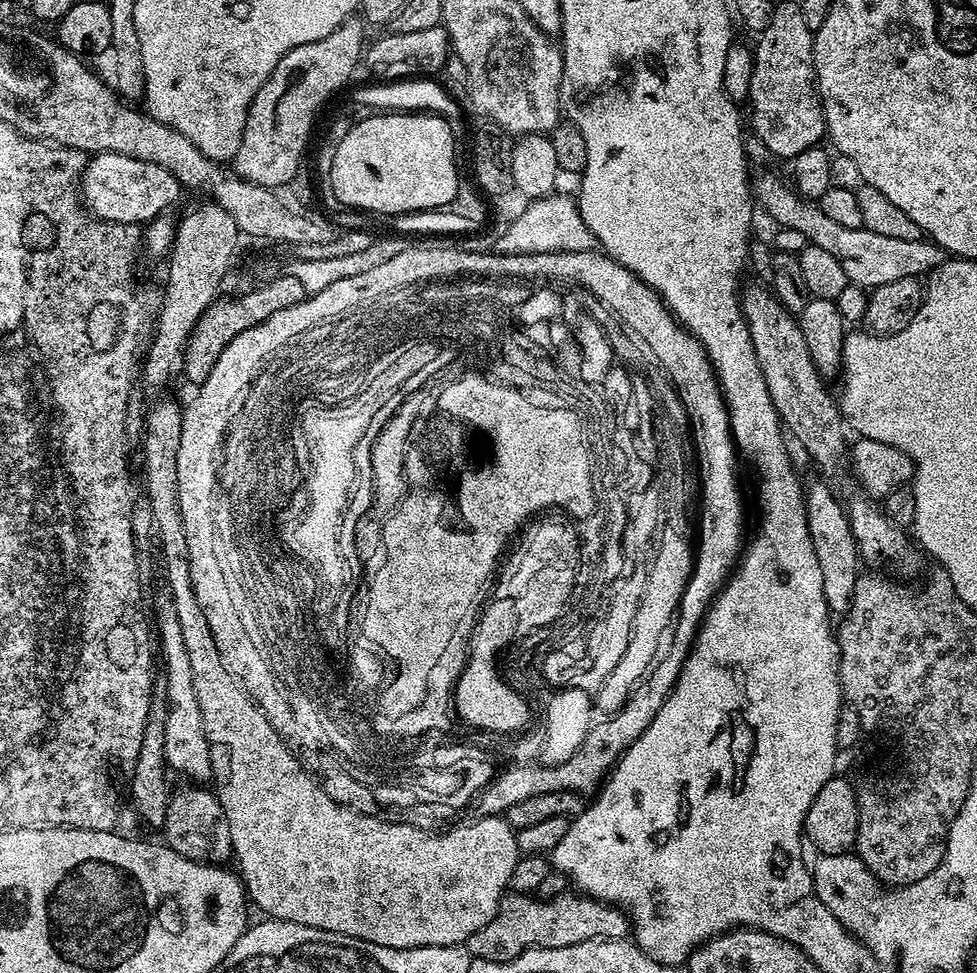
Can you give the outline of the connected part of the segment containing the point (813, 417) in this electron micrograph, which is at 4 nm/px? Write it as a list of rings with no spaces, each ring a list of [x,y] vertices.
[[[745,287],[743,289],[742,295],[740,297],[740,311],[744,313],[744,321],[746,321],[746,323],[748,324],[748,329],[750,330],[750,338],[752,339],[752,345],[754,346],[754,354],[758,358],[758,366],[762,366],[762,378],[766,378],[766,386],[770,390],[770,398],[774,402],[774,406],[776,407],[776,413],[780,415],[783,427],[787,429],[787,431],[791,433],[791,435],[792,432],[794,435],[796,435],[797,442],[800,443],[806,451],[808,451],[809,458],[812,459],[813,462],[816,463],[817,466],[825,472],[825,474],[823,473],[823,475],[825,477],[832,476],[835,474],[836,471],[839,470],[840,467],[843,466],[843,464],[844,467],[846,464],[845,452],[846,449],[849,447],[850,440],[847,440],[847,438],[844,437],[844,428],[846,432],[845,417],[841,413],[839,403],[837,403],[837,401],[834,399],[834,396],[831,396],[831,394],[828,393],[828,388],[826,385],[824,385],[827,384],[825,377],[821,376],[820,371],[818,371],[818,369],[816,369],[816,367],[814,366],[814,362],[810,358],[810,350],[806,350],[806,338],[802,338],[802,330],[800,329],[797,317],[793,315],[793,313],[786,311],[786,309],[781,306],[779,300],[776,299],[775,295],[773,295],[773,293],[769,291],[767,287],[756,287],[760,288]]]

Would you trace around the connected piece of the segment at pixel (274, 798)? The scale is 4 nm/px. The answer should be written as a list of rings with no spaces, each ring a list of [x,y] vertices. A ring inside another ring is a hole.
[[[161,398],[151,405],[147,409],[146,417],[144,419],[142,443],[144,442],[144,486],[142,486],[142,492],[148,496],[150,500],[150,508],[153,510],[153,518],[155,520],[155,531],[158,533],[158,548],[164,551],[164,578],[163,581],[166,583],[168,591],[171,593],[171,598],[174,600],[175,613],[178,614],[178,623],[182,626],[183,644],[186,645],[186,651],[190,656],[191,673],[194,678],[194,691],[198,696],[198,705],[202,714],[202,726],[205,728],[206,742],[209,744],[209,754],[210,762],[212,763],[212,777],[211,779],[216,782],[214,786],[214,792],[216,796],[219,797],[222,810],[225,811],[226,820],[229,822],[230,826],[230,838],[232,839],[232,850],[234,853],[234,860],[240,863],[240,868],[238,867],[239,875],[242,877],[244,882],[244,887],[246,889],[246,896],[249,901],[252,900],[261,908],[262,911],[268,912],[269,917],[275,918],[277,920],[288,920],[292,924],[305,924],[308,928],[320,928],[324,932],[331,932],[333,934],[339,934],[344,938],[355,938],[358,940],[368,940],[371,944],[380,944],[383,948],[425,948],[426,946],[434,946],[435,944],[464,944],[467,940],[475,934],[478,930],[482,930],[482,926],[486,926],[486,922],[490,922],[496,917],[496,911],[500,908],[500,901],[505,895],[506,889],[508,888],[508,883],[510,882],[510,874],[514,874],[514,866],[519,862],[522,853],[519,850],[518,842],[516,841],[516,832],[513,831],[511,825],[504,816],[480,816],[476,818],[473,824],[460,824],[457,828],[452,828],[449,832],[440,832],[435,836],[432,832],[423,832],[420,828],[415,828],[412,824],[391,824],[388,820],[380,820],[379,815],[375,816],[364,816],[361,812],[355,812],[350,810],[346,806],[342,806],[338,802],[334,802],[334,798],[330,798],[330,794],[326,794],[322,790],[322,786],[318,781],[313,778],[309,772],[301,766],[299,755],[293,749],[289,748],[287,744],[284,743],[284,739],[278,735],[274,730],[274,726],[270,726],[270,722],[266,718],[266,714],[262,714],[262,710],[251,698],[246,694],[246,690],[242,690],[242,686],[237,682],[236,679],[230,674],[230,670],[226,670],[226,666],[222,662],[222,654],[218,654],[218,646],[214,642],[214,634],[210,634],[210,626],[206,623],[206,614],[202,614],[202,606],[198,606],[198,596],[194,594],[192,583],[190,582],[190,568],[188,566],[188,551],[186,550],[186,532],[182,530],[182,512],[178,506],[178,442],[182,442],[182,418],[184,417],[184,410],[181,401],[167,400],[167,398]]]

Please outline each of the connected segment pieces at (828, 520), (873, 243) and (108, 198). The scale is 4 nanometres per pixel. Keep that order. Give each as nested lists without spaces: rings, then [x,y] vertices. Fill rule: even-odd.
[[[820,480],[807,481],[804,489],[806,522],[810,526],[810,540],[814,542],[818,567],[822,570],[822,590],[826,594],[829,613],[843,614],[852,601],[856,579],[862,575],[862,553],[856,546],[845,505],[823,484],[825,481]]]
[[[760,176],[757,180],[755,177],[754,200],[777,220],[775,223],[779,227],[802,230],[809,244],[822,246],[822,250],[834,254],[834,258],[842,262],[842,270],[846,270],[849,285],[863,290],[886,286],[886,282],[898,282],[898,278],[923,277],[946,259],[944,248],[927,238],[885,238],[883,234],[874,234],[874,230],[866,230],[862,226],[838,226],[838,222],[826,218],[815,203],[805,200],[791,183],[783,184],[776,176]]]
[[[108,152],[95,153],[85,163],[79,189],[84,207],[99,220],[137,226],[167,213],[182,193],[182,185],[162,166]]]

